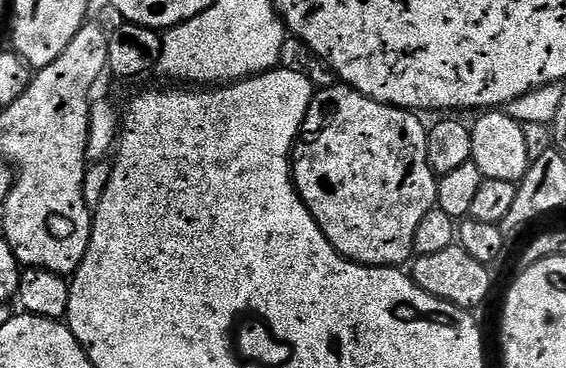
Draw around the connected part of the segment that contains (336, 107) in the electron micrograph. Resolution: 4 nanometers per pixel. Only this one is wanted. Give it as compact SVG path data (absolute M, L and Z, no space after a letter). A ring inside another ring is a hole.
M335 83L329 89L324 89L315 94L308 108L308 114L304 120L304 127L296 142L296 148L292 151L292 179L296 182L296 190L300 192L300 198L306 203L306 207L314 215L314 219L320 225L320 230L326 235L330 244L350 261L358 261L361 265L379 265L381 267L400 267L403 261L411 262L414 257L415 236L418 235L418 225L426 216L426 211L437 208L436 182L438 175L430 167L428 162L428 129L419 121L415 112L399 109L396 105L387 105L381 101L370 99L362 95L357 89L352 89L343 83Z

